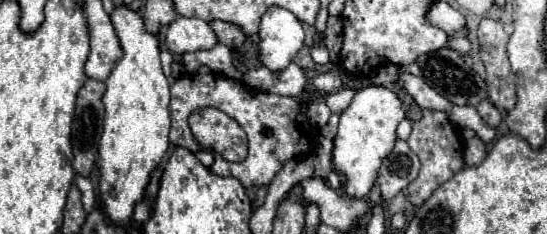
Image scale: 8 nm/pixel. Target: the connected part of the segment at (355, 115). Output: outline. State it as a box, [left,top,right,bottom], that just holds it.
[333,86,403,198]

